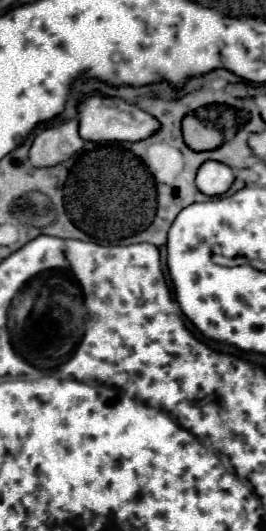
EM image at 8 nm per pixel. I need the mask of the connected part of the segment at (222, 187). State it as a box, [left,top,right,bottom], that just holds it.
[196,162,234,196]

